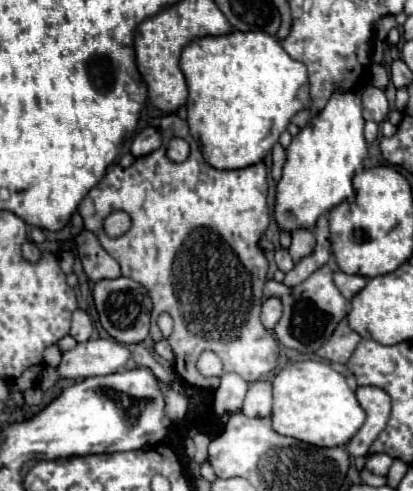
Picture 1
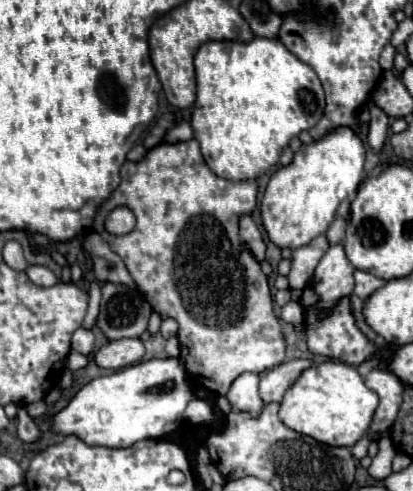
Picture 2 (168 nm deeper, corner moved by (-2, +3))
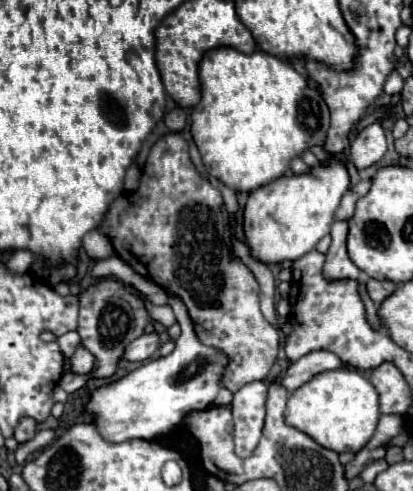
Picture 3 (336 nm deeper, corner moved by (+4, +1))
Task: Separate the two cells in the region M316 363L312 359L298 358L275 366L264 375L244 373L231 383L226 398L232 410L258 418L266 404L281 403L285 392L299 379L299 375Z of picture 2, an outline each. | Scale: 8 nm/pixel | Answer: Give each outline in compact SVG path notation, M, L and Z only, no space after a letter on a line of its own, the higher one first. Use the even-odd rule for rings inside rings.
M291 359L260 375L259 392L265 405L271 402L281 403L285 392L299 379L299 375L316 366L316 363L312 359Z
M244 373L231 383L226 398L232 410L247 412L253 418L258 418L264 410L265 402L259 392L260 375Z

